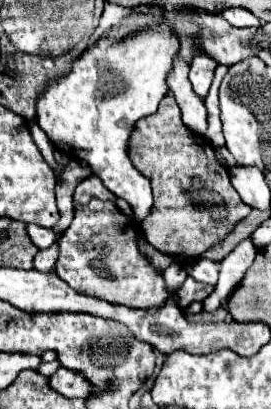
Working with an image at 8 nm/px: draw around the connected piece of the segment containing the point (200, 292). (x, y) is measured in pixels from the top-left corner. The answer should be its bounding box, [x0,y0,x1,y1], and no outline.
[179,276,213,310]

